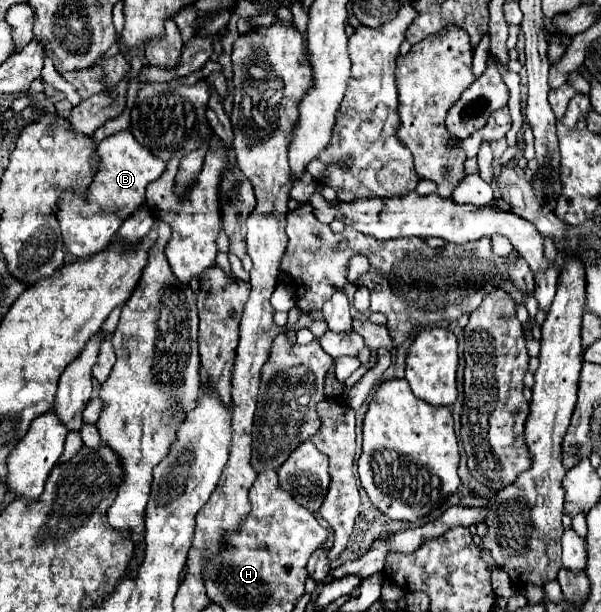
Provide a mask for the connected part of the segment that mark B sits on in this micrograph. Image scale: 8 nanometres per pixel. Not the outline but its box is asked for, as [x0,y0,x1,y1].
[59,130,165,258]

